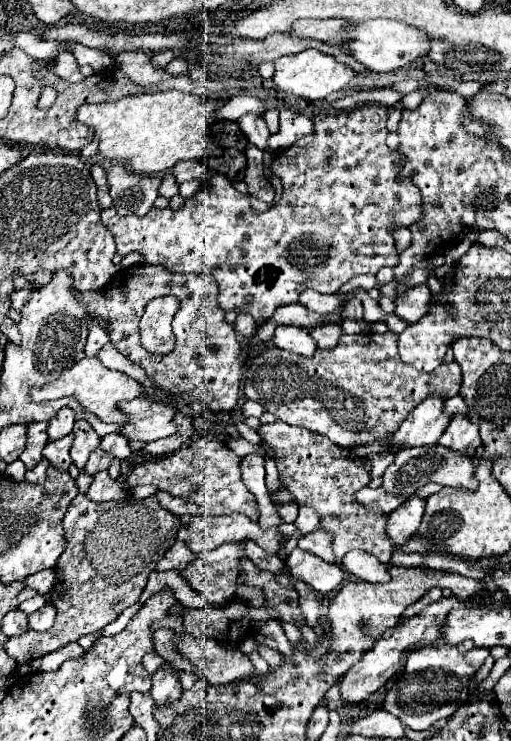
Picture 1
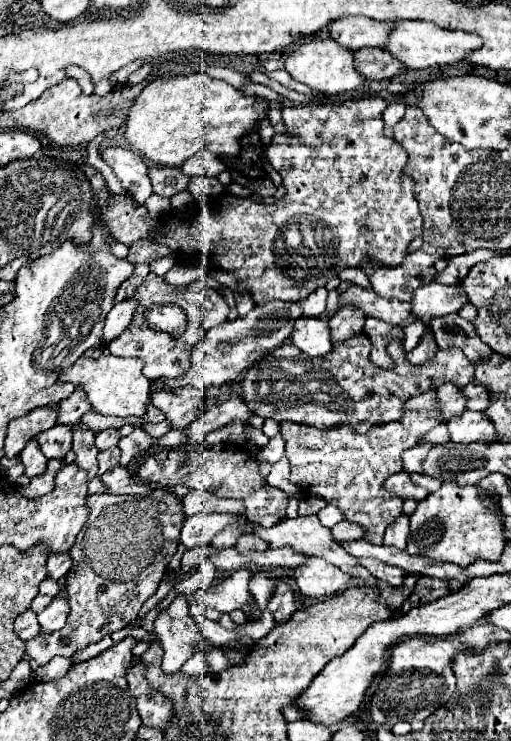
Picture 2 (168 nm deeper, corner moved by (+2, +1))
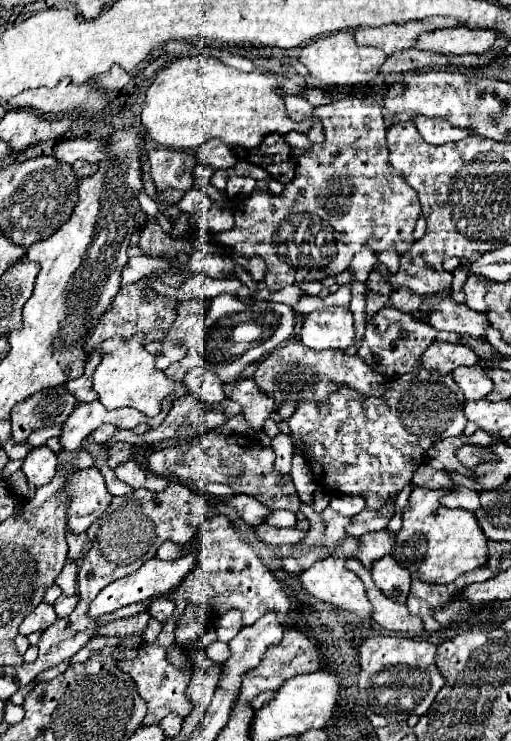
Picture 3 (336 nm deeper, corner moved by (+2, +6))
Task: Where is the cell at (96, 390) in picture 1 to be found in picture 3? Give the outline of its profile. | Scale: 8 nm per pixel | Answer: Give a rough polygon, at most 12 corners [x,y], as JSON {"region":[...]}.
{"region":[[142,336],[102,344],[94,390],[106,408],[156,416],[188,394],[156,370]]}

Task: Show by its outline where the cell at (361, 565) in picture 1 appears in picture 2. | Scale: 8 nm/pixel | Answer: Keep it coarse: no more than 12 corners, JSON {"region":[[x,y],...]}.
{"region":[[386,567],[382,579],[392,587],[400,587],[404,571]]}

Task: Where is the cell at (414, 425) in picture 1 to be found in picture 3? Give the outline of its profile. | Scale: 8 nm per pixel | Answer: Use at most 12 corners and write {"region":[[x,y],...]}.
{"region":[[460,366],[454,380],[466,400],[492,392],[484,366]]}

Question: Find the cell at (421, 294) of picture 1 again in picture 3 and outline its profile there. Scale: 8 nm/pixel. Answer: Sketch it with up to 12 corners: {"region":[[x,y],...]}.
{"region":[[470,274],[464,284],[466,306],[486,312],[488,280]]}

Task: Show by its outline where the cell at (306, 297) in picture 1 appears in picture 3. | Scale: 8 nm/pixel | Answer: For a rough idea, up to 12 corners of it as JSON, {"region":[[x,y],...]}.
{"region":[[424,296],[428,324],[486,340],[486,314],[450,296]]}

